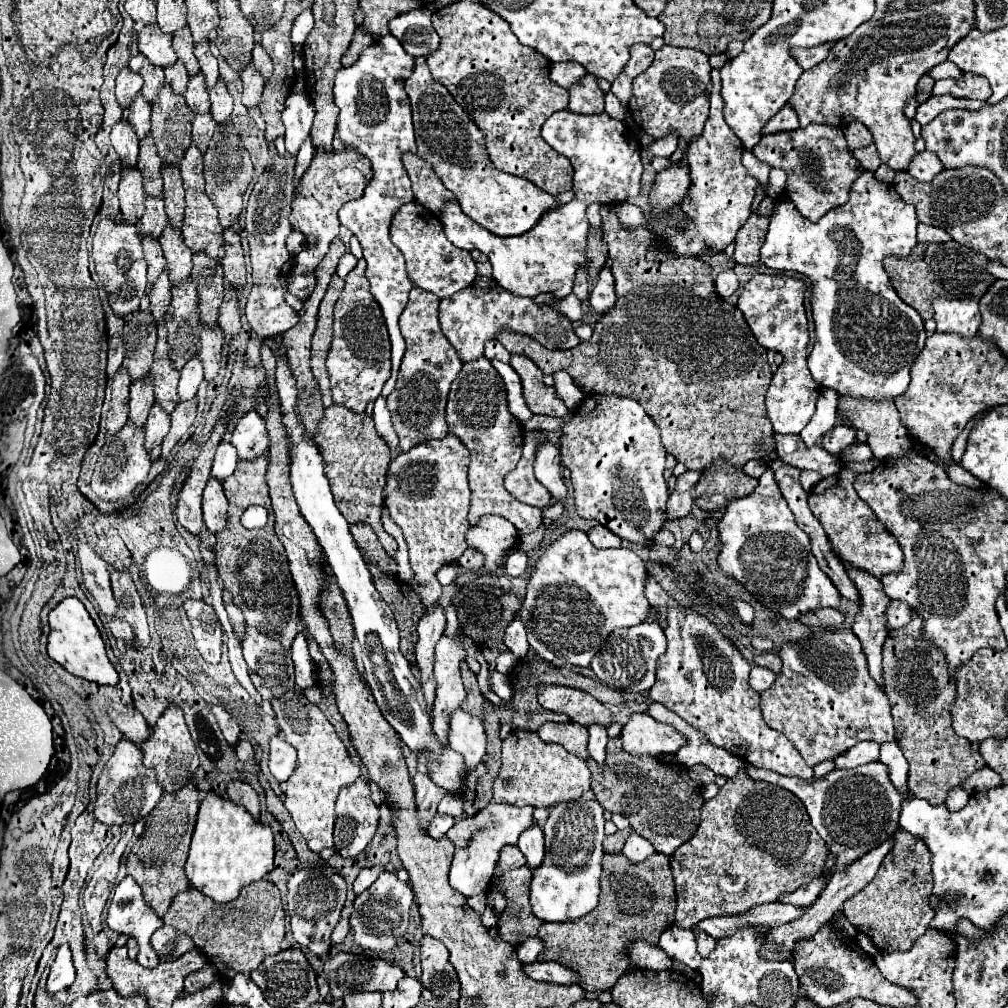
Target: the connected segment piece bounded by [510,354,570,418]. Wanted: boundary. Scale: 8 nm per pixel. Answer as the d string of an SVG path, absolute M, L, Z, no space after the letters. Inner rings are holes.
M512 356L510 366L520 374L524 386L524 398L534 414L568 418L566 404L558 398L554 386L544 384L544 372L526 356Z

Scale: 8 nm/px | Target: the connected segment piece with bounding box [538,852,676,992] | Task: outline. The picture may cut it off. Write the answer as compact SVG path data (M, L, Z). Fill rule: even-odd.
M656 852L640 864L632 864L624 854L604 854L602 868L598 908L582 920L570 924L544 922L538 928L538 936L544 940L544 952L538 960L554 960L562 966L570 966L582 976L582 988L586 992L610 990L628 968L630 946L640 940L658 944L660 934L674 924L676 890L670 858L666 854Z

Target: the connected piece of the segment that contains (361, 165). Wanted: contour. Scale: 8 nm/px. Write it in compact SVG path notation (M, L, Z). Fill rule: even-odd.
M318 150L310 168L306 170L302 178L300 196L292 202L292 214L290 222L294 228L298 228L306 236L316 238L316 246L308 251L301 251L293 259L292 274L299 275L312 273L328 252L330 240L338 236L338 210L342 204L356 200L362 196L368 180L370 180L370 162L362 158L354 150L342 150L342 152L322 152Z

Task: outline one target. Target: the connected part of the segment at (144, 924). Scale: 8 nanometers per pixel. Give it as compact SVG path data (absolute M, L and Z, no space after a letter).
M126 876L116 888L114 888L114 896L110 900L110 906L108 906L108 918L106 918L106 924L110 930L118 932L118 934L124 934L132 940L136 940L138 944L138 962L144 964L146 968L154 968L158 964L158 954L154 952L154 948L150 948L150 936L156 928L160 928L164 922L158 920L156 912L150 910L142 898L142 890L140 886L134 882L132 876Z

